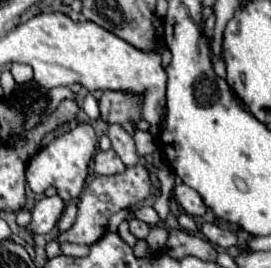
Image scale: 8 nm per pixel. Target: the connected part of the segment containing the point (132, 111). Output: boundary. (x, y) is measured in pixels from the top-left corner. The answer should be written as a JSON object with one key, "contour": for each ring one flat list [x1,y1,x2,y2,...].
{"contour":[[105,91,99,101,99,109,105,123,121,123,129,133,133,133,137,121,141,119,141,97]]}

